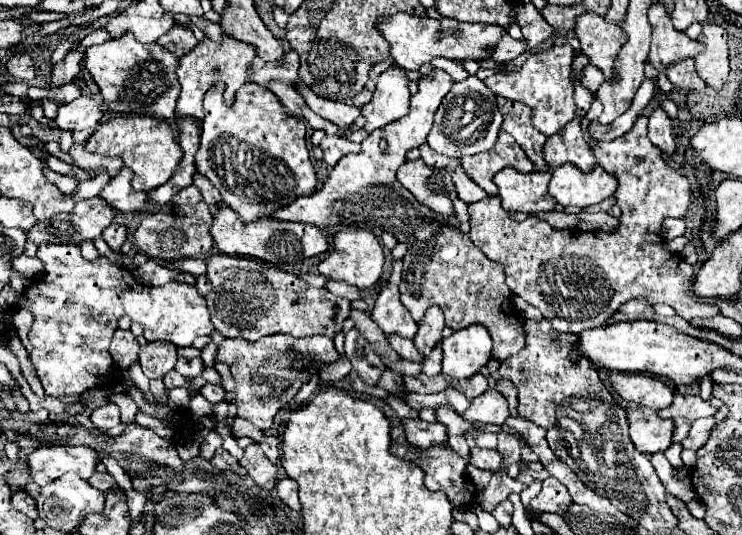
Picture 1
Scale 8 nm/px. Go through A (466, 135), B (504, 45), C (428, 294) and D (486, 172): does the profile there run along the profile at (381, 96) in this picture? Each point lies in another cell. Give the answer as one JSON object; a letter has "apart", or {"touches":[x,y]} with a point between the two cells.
{"A":"apart","B":"apart","C":{"touches":[396,119]},"D":"apart"}

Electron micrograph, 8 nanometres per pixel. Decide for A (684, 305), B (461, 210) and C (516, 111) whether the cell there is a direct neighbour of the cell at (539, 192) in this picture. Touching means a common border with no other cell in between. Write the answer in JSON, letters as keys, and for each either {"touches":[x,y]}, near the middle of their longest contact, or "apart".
{"A":{"touches":[501,205]},"B":"apart","C":{"touches":[541,169]}}

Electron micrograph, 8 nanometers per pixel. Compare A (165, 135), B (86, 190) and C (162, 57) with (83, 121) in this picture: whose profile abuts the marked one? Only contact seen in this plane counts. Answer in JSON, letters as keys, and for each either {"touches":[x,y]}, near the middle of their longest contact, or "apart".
{"A":{"touches":[100,121]},"B":"apart","C":{"touches":[103,104]}}

